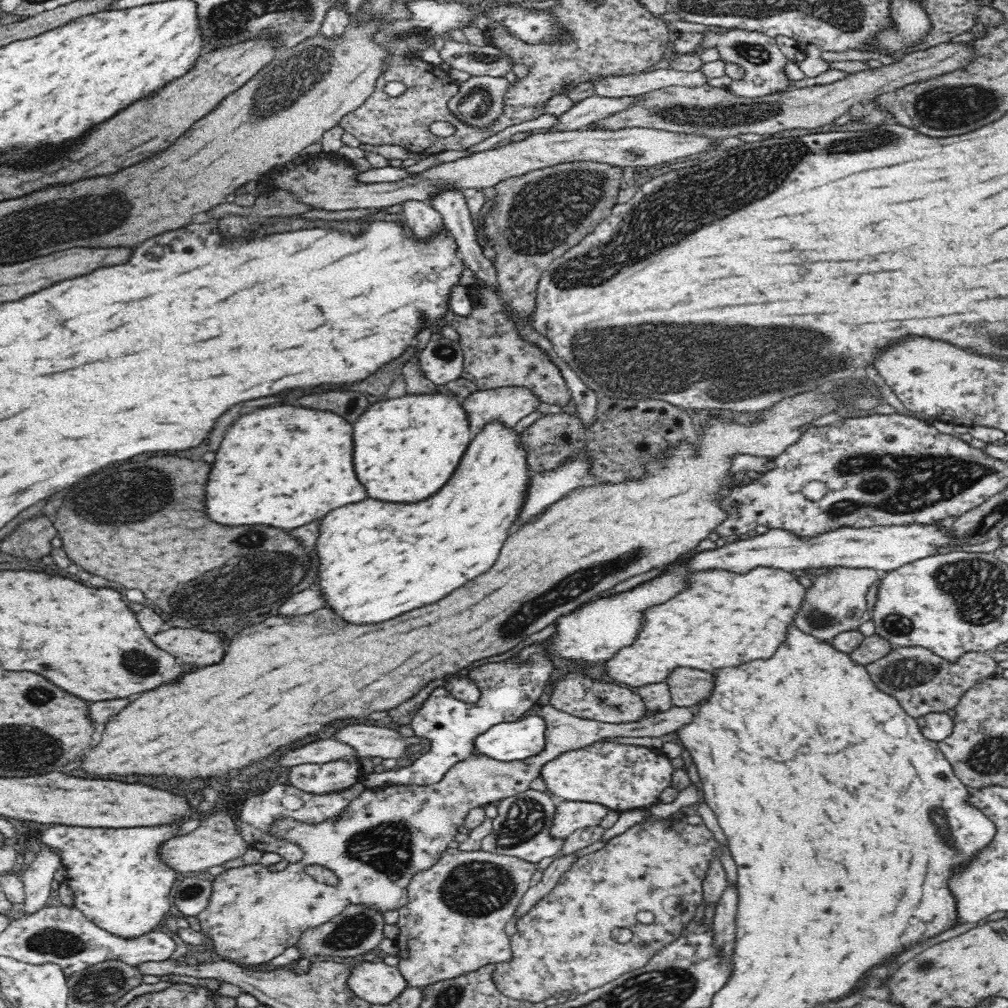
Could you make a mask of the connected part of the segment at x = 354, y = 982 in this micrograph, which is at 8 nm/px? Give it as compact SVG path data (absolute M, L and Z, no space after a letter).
M365 961L354 965L348 980L350 990L371 1006L390 1005L409 986L398 967L388 966L384 961Z

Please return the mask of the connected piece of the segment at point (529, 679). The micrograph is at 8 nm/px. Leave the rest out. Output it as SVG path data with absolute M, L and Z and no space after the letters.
M532 644L505 661L487 663L470 670L468 675L481 692L478 702L463 703L454 699L444 686L436 688L429 694L408 725L410 733L432 741L430 750L423 756L416 756L400 769L388 770L382 774L364 774L363 785L366 789L373 789L385 785L422 786L440 782L454 764L476 754L474 742L480 734L488 732L495 724L520 720L524 712L530 710L542 696L550 672L552 672L552 659L544 655L542 645Z

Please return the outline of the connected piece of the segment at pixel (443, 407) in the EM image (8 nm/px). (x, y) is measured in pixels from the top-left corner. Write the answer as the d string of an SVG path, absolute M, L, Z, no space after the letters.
M406 394L400 398L374 402L354 426L354 468L368 496L386 502L418 502L436 494L456 470L473 436L462 398L450 394Z

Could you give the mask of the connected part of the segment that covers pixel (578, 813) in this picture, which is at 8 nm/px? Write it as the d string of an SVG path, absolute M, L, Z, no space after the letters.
M564 801L556 808L550 837L552 839L566 839L575 830L598 826L600 821L608 814L608 807L596 803L579 801Z

